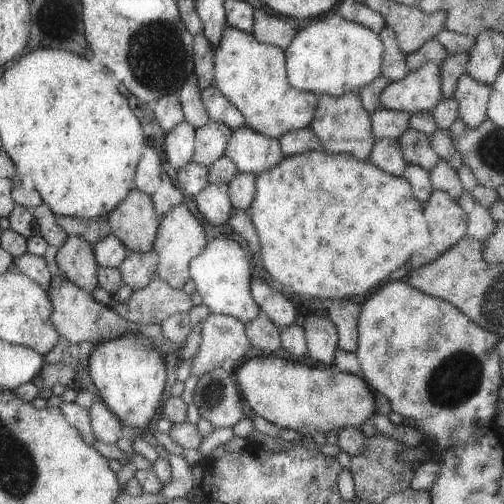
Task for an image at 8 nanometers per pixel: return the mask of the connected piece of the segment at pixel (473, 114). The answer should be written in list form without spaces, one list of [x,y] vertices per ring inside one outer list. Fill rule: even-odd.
[[[463,74],[457,82],[453,97],[458,101],[458,116],[470,128],[476,128],[488,118],[488,108],[492,86]]]

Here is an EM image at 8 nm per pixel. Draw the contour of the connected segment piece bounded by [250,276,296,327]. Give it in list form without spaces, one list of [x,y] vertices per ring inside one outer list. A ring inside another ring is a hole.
[[[257,276],[250,283],[250,288],[252,289],[253,299],[261,307],[261,313],[264,313],[276,326],[287,327],[294,324],[296,308],[284,293],[274,292],[264,282],[264,278],[260,280]]]

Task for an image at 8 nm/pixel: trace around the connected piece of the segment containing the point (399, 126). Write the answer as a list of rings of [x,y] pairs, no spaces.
[[[381,106],[372,113],[373,135],[377,139],[398,140],[410,128],[410,115],[408,111],[388,110]]]

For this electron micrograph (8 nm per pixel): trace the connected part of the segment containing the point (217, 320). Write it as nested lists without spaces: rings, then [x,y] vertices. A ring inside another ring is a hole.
[[[210,313],[199,326],[200,346],[190,366],[190,376],[213,371],[226,366],[229,360],[236,362],[236,370],[251,350],[250,339],[245,331],[245,321],[235,316]]]

